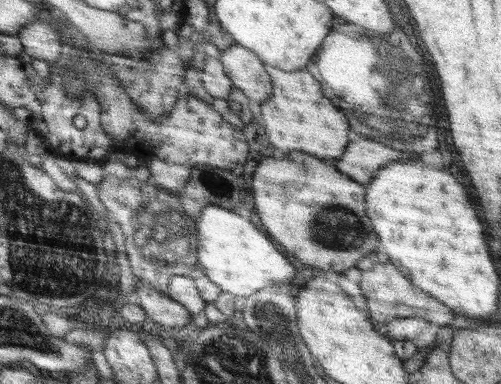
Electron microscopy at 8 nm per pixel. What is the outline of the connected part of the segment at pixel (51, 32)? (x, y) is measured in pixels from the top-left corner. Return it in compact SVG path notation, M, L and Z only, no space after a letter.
M38 19L22 29L19 38L26 51L32 58L43 59L54 64L62 53L61 33L44 19Z

